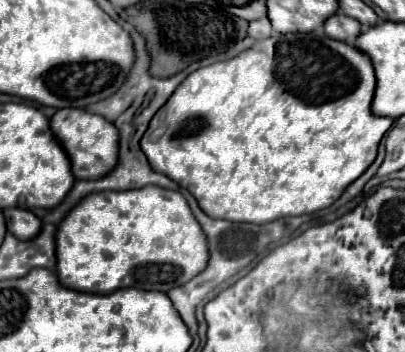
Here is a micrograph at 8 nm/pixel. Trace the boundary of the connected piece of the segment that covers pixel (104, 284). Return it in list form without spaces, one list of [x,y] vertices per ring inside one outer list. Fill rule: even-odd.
[[[145,186],[125,192],[95,192],[85,198],[61,220],[55,232],[57,278],[63,286],[95,294],[109,294],[119,288],[141,288],[169,292],[181,286],[205,266],[209,250],[205,250],[205,234],[193,218],[183,194],[159,186]]]

